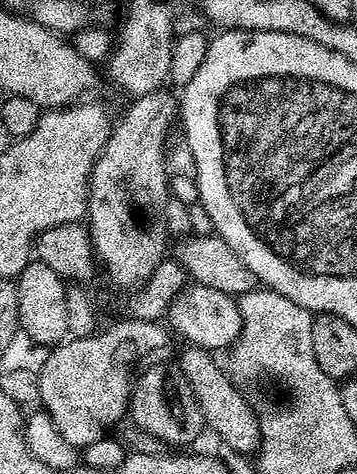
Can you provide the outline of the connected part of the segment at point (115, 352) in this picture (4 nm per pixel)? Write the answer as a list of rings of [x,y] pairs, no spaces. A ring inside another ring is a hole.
[[[129,317],[123,321],[108,327],[104,332],[102,330],[91,335],[90,338],[71,337],[69,340],[60,342],[50,350],[44,367],[36,376],[41,407],[53,420],[57,432],[75,448],[87,446],[107,437],[109,430],[106,429],[116,425],[121,418],[127,417],[130,397],[134,391],[134,385],[138,382],[139,374],[153,366],[169,363],[175,353],[174,346],[170,343],[171,335],[165,325],[157,321],[144,322]]]

